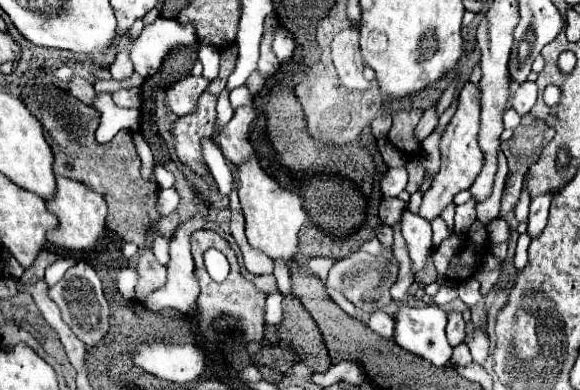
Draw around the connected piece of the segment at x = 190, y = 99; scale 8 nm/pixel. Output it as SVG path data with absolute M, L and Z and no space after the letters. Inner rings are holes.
M186 76L174 84L170 84L166 88L166 98L164 104L170 112L174 112L176 116L184 116L190 114L196 108L196 102L200 98L200 94L206 90L208 80L202 76Z

